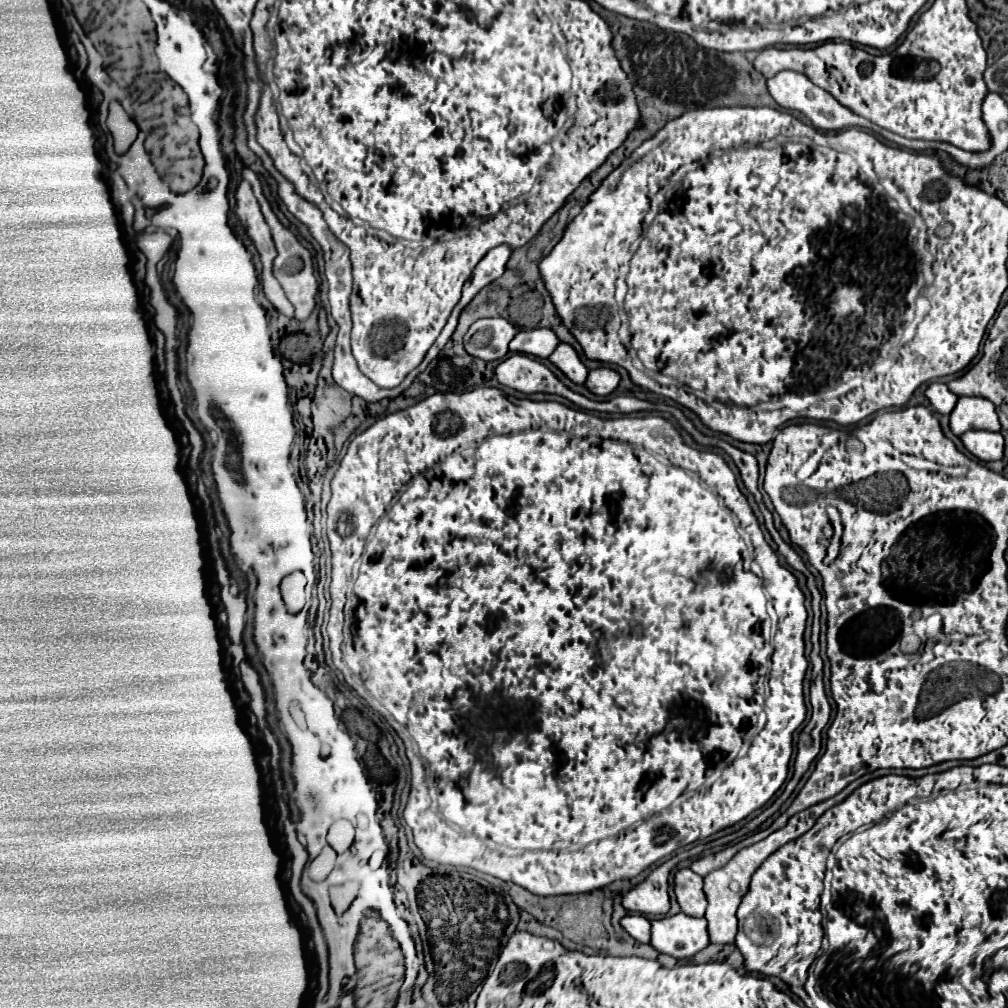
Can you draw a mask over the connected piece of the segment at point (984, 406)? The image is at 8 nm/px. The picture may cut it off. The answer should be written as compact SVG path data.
M960 396L950 414L950 428L956 436L968 430L1000 432L1000 422L990 400L984 400L980 396Z

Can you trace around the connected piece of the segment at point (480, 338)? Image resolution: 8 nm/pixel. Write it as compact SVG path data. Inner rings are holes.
M500 316L482 318L476 320L464 334L464 346L470 356L482 360L500 360L508 354L508 344L516 334L518 330L508 324L508 320L500 320Z

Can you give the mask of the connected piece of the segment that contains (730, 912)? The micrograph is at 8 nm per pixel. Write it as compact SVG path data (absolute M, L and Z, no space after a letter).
M950 760L923 769L878 769L867 773L851 782L844 788L844 792L838 792L836 796L832 796L832 798L828 798L828 800L824 800L824 802L820 802L820 804L816 804L816 806L812 806L812 808L806 808L806 810L798 812L796 816L792 816L792 818L788 820L788 824L786 824L784 828L780 828L780 830L772 832L768 838L764 838L764 840L760 840L760 842L756 842L756 844L752 844L752 846L748 846L748 848L740 850L740 852L738 852L738 854L736 854L736 856L734 856L734 858L726 864L726 866L722 866L722 868L718 868L718 870L710 872L710 874L704 878L704 894L706 894L706 900L708 900L708 908L706 908L706 916L704 916L704 918L708 920L708 934L710 934L710 942L714 942L714 944L732 944L732 942L734 942L734 936L736 936L736 926L738 926L738 922L736 922L736 910L738 910L738 906L740 906L740 902L742 902L744 894L748 892L750 878L752 878L754 870L756 870L756 868L758 868L758 866L760 866L760 864L762 864L762 862L764 862L764 860L766 860L772 852L776 852L780 846L784 846L786 842L790 842L790 840L794 840L794 838L802 836L804 832L808 832L808 830L814 826L814 822L816 822L816 820L818 820L818 818L820 818L820 816L822 816L828 808L832 808L832 804L840 804L846 796L849 796L860 785L868 782L868 780L878 778L880 776L900 774L910 778L919 778L926 774L944 772L959 765L970 766L968 762L970 762L970 760Z

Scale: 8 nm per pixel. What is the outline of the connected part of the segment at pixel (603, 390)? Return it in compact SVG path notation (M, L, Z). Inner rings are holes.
M594 368L590 374L588 374L588 380L586 380L586 386L590 388L590 392L598 394L598 396L608 396L616 390L616 386L620 384L620 374L612 368Z

